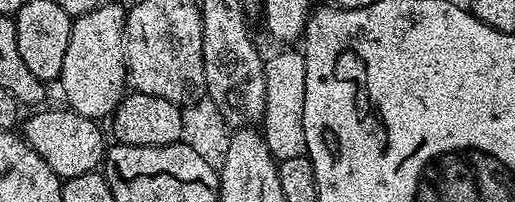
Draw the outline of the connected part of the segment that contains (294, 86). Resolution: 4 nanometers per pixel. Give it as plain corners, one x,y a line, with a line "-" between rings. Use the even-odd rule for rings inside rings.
300,50
281,51
264,60
266,111
261,129
266,145
277,162
302,157
307,152
304,129
305,61

